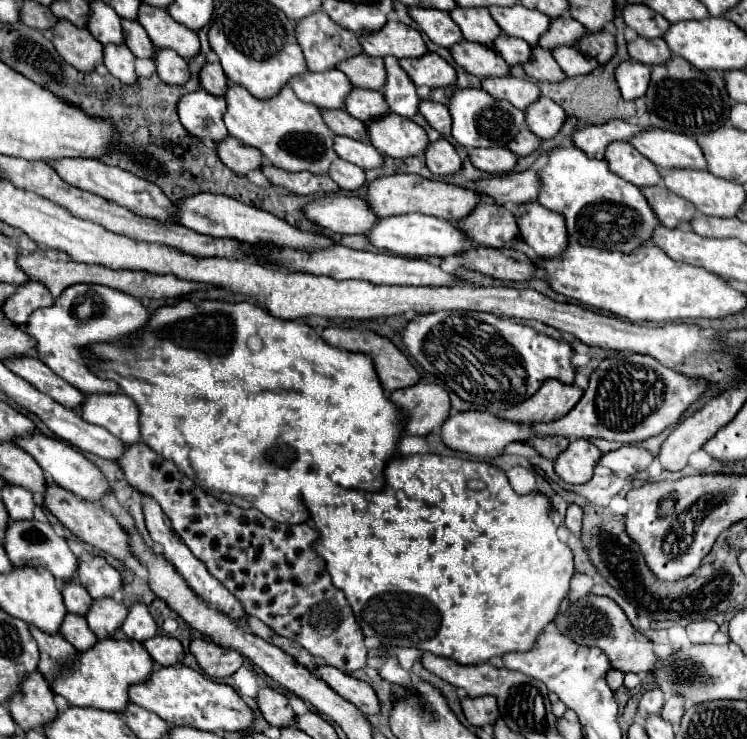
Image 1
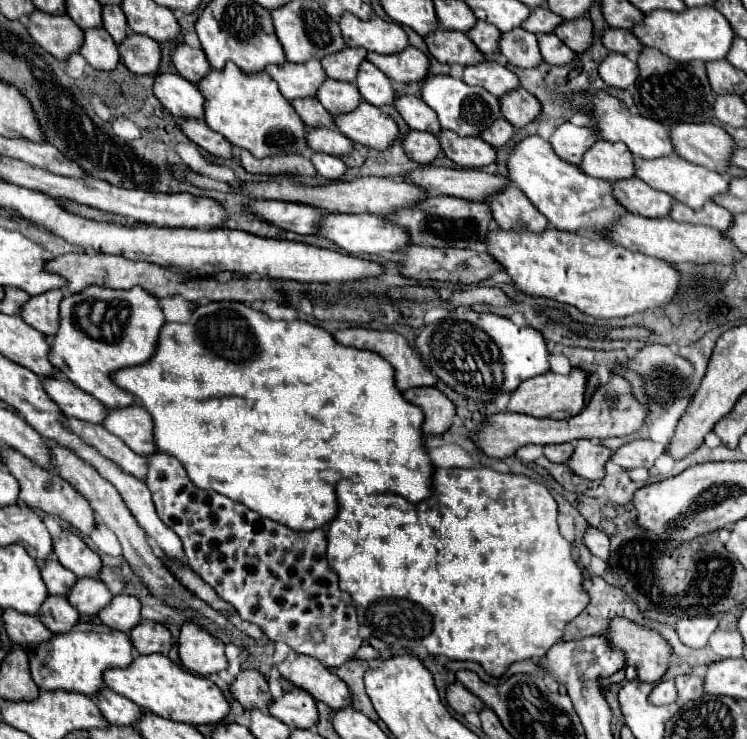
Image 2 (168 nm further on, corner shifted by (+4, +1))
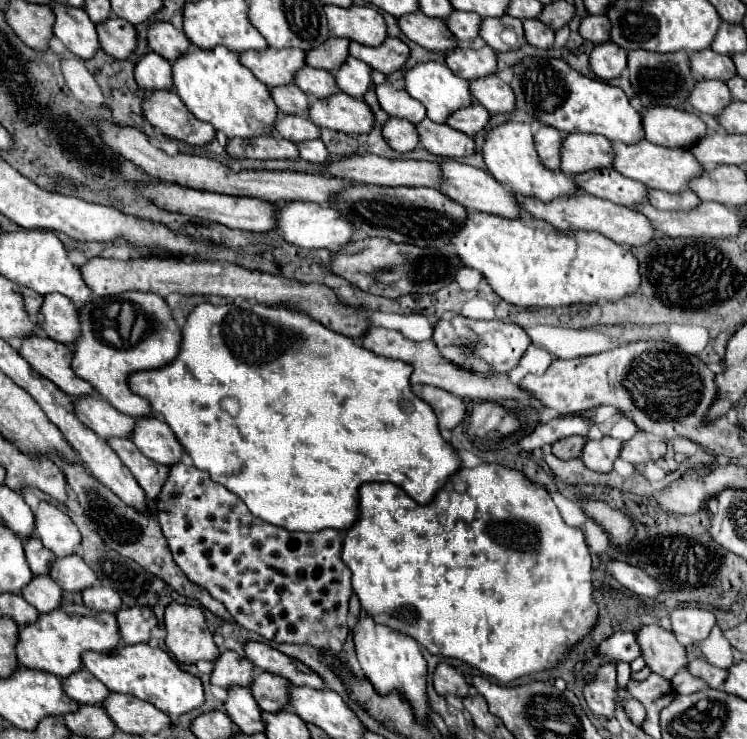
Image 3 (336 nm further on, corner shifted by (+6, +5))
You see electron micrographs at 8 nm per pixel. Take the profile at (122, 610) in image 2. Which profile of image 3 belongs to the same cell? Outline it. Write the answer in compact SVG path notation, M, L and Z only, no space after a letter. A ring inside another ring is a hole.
M96 585L92 589L86 589L86 591L82 591L82 599L84 599L84 605L94 611L118 613L118 609L122 609L120 595L114 593L114 589L110 589L110 587Z

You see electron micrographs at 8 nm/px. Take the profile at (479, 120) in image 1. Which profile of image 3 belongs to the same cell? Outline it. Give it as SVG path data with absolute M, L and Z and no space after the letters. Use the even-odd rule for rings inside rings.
M428 61L424 65L412 67L406 71L404 81L406 81L406 91L426 107L426 115L436 123L446 123L446 117L450 117L450 113L476 103L470 93L470 83L450 73L450 69L444 63Z

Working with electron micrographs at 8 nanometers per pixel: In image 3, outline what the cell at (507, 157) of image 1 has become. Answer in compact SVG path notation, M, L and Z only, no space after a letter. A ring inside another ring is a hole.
M424 119L416 125L420 135L420 145L438 157L462 159L470 157L476 151L474 139L466 133L458 133L448 125L438 125L430 119Z

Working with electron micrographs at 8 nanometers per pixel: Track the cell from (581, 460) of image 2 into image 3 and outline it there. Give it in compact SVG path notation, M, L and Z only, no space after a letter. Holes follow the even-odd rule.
M602 437L598 441L586 441L584 449L582 449L582 463L598 473L608 473L612 469L614 459L620 455L622 449L622 441L614 439L614 437Z

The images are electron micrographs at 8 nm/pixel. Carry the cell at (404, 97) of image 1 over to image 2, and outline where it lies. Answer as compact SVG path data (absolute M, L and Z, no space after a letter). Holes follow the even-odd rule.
M370 61L360 63L356 87L360 91L360 97L364 101L368 101L370 105L376 105L376 107L394 105L396 91L392 87L390 79L380 69L376 69L376 65L372 65Z

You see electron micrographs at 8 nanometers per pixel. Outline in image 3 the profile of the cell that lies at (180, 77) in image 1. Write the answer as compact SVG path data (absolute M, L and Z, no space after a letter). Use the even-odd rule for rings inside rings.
M118 17L98 25L98 37L102 51L106 51L116 59L128 59L128 55L132 55L138 47L138 35L134 25Z

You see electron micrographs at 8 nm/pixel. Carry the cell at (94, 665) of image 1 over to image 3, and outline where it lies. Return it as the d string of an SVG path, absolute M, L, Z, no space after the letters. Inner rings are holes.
M62 605L54 613L40 615L34 625L24 627L20 631L16 651L20 665L66 679L82 669L82 653L86 651L112 653L118 645L120 645L120 633L116 615L96 613L86 609L84 605Z

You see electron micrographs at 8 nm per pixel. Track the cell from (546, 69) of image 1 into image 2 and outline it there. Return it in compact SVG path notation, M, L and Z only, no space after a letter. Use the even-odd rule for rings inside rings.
M518 27L500 35L500 53L508 59L510 65L516 67L532 67L542 61L538 51L538 41L534 33Z

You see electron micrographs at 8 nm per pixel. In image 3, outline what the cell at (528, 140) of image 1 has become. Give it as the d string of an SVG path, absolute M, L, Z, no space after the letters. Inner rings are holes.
M474 105L474 107L458 109L446 123L462 133L476 135L478 131L486 129L486 125L490 123L490 113L482 105Z

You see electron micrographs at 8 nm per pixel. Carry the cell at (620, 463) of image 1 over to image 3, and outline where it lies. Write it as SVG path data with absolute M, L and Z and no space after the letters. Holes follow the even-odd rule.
M638 431L636 437L622 443L622 451L620 451L620 459L632 465L640 465L646 461L658 461L664 455L666 455L666 443L658 441L646 431Z

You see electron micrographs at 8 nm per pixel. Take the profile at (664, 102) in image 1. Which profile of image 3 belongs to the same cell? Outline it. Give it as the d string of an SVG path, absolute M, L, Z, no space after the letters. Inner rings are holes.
M636 49L628 53L628 71L630 83L640 99L640 107L648 109L654 105L666 105L674 109L684 109L690 97L690 89L694 89L696 81L690 69L690 57L686 51L678 53L650 53L646 49Z

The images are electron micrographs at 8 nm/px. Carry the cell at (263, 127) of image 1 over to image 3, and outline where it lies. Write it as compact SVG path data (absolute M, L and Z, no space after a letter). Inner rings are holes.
M192 47L184 57L172 63L172 73L174 89L194 117L214 125L216 131L224 131L228 139L274 135L274 123L280 111L270 97L270 89L240 63L236 53L230 53L226 47L216 47L212 51Z

